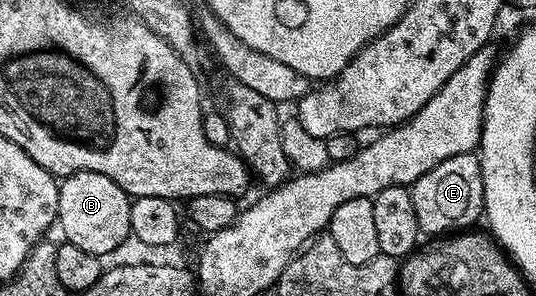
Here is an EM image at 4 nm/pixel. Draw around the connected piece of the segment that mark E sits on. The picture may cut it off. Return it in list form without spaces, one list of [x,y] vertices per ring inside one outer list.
[[[473,153],[447,157],[447,161],[435,165],[435,169],[423,173],[423,177],[416,179],[411,185],[411,190],[413,192],[413,200],[415,201],[415,217],[419,217],[421,234],[425,237],[429,237],[429,235],[437,235],[433,237],[445,237],[450,233],[464,232],[466,229],[472,228],[469,226],[477,218],[479,220],[482,218],[485,210],[485,186],[483,185],[483,177],[481,176],[481,160]]]

